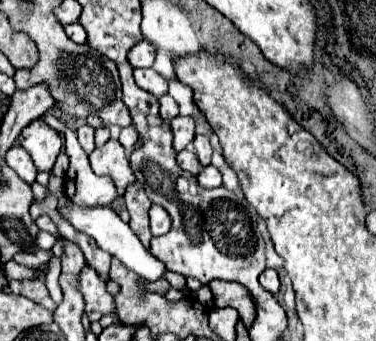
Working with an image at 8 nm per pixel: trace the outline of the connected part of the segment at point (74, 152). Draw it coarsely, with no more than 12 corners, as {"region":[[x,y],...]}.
{"region":[[46,114],[65,137],[65,196],[79,206],[109,206],[111,178],[93,174],[75,130]]}

